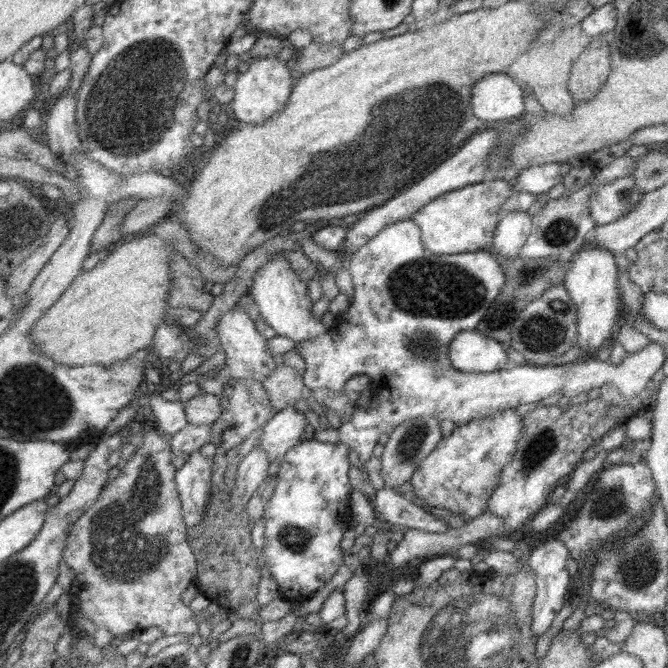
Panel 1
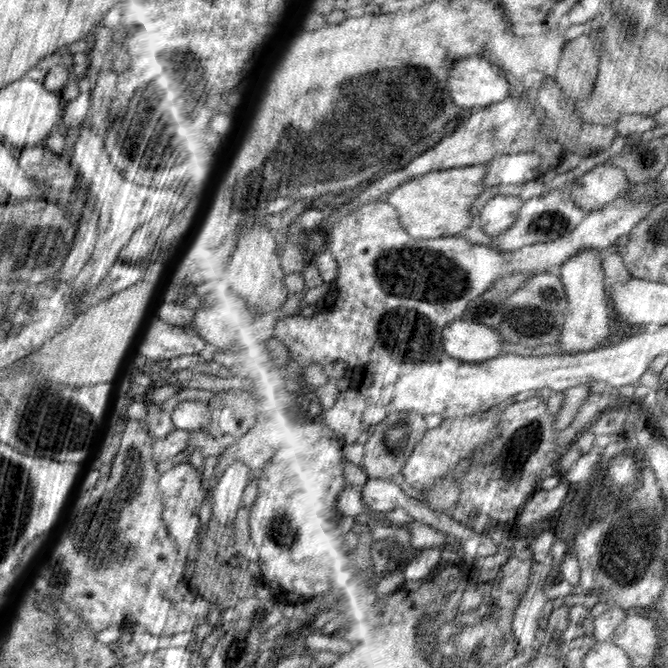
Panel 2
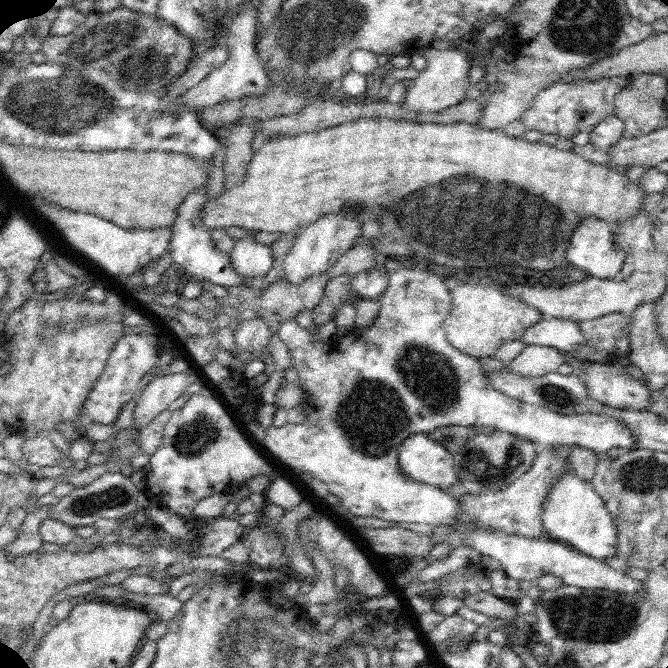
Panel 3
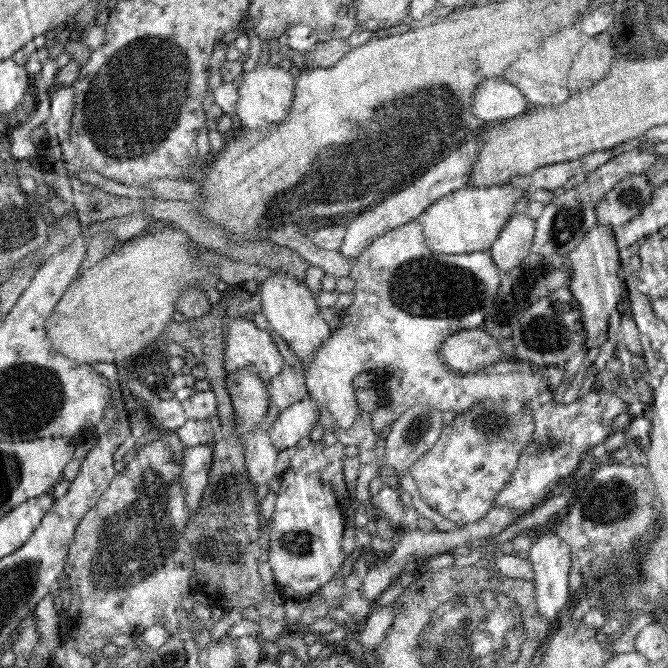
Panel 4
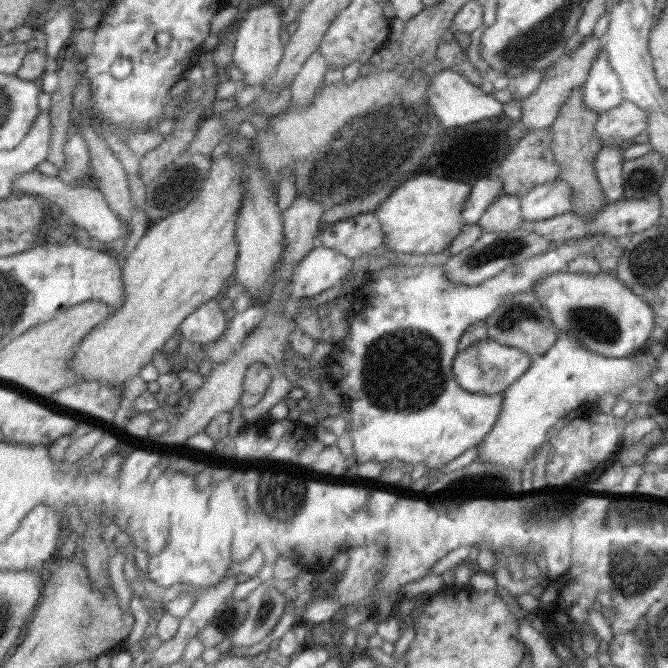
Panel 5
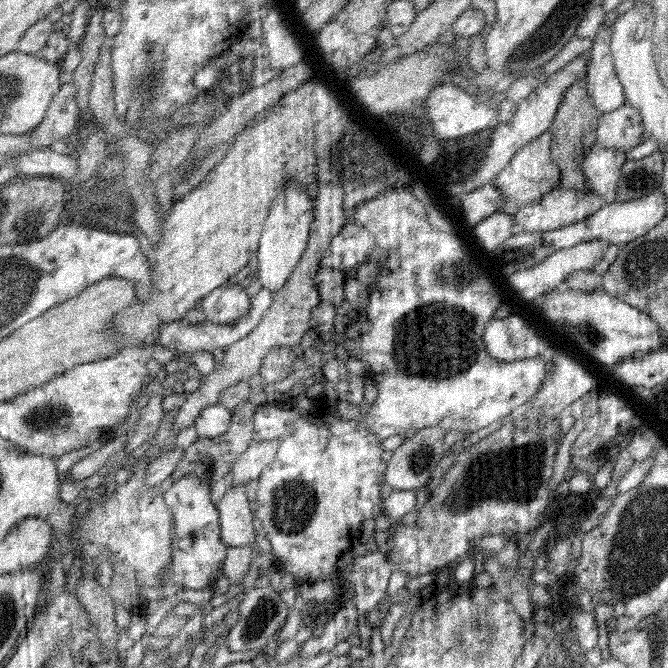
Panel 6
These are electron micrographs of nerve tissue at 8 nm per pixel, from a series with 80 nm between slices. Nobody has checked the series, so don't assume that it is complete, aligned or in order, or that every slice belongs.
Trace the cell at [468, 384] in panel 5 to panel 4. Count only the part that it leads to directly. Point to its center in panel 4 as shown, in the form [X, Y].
[468, 351]

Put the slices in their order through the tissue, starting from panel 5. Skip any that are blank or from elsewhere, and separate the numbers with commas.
5, 6, 3, 2, 1, 4

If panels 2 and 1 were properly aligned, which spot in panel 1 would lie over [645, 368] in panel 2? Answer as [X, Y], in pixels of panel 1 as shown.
[651, 378]

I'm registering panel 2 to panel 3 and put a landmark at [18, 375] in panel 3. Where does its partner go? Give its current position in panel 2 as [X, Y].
[91, 574]

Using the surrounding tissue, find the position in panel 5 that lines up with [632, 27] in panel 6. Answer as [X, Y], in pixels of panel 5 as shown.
[630, 25]

